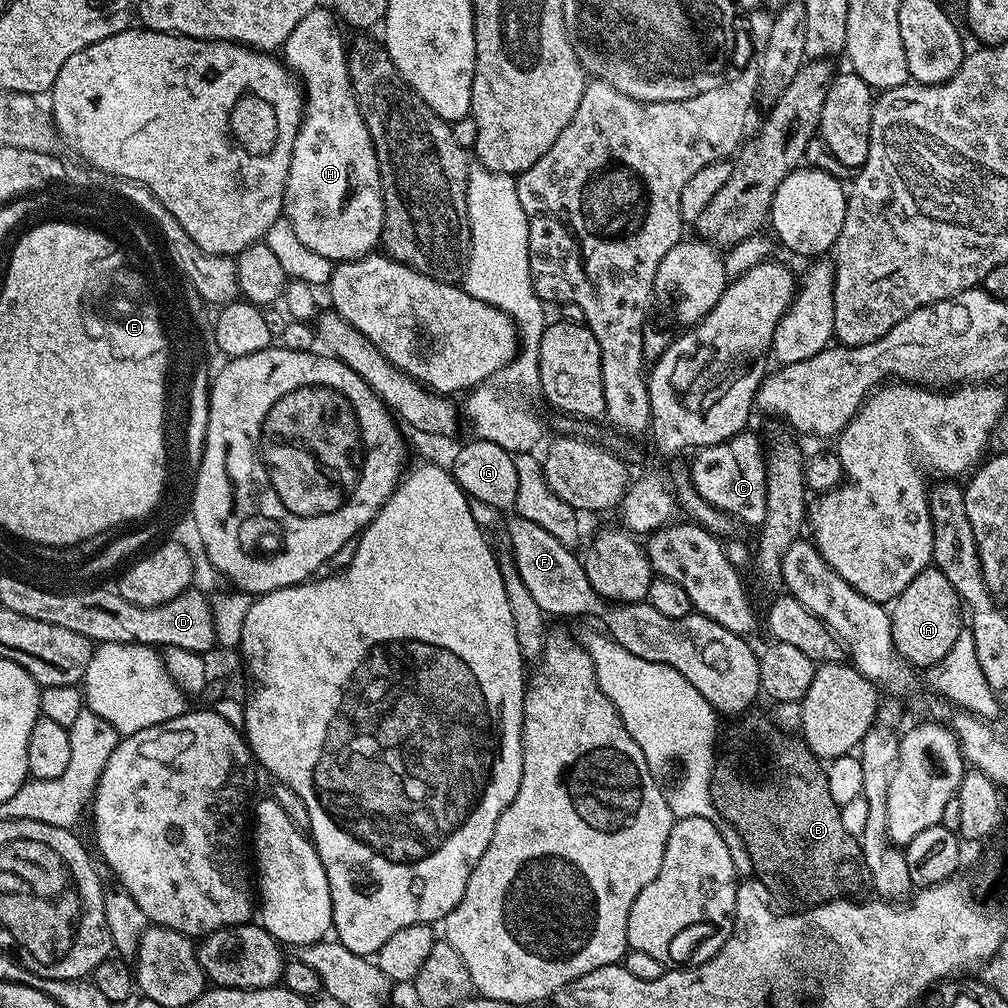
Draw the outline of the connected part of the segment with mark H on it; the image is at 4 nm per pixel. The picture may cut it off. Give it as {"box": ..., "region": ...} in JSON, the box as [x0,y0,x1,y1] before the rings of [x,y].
{"box":[282,6,384,262],"region":[[[317,6],[310,10],[310,14],[306,14],[306,18],[294,26],[282,49],[283,63],[298,77],[304,95],[300,129],[294,138],[294,150],[286,178],[283,215],[290,226],[294,226],[294,231],[304,245],[310,246],[310,250],[322,254],[322,258],[343,262],[357,260],[377,251],[384,235],[384,199],[376,151],[360,113],[352,79],[348,77],[346,40],[340,37],[341,25],[337,17],[325,8]]]}

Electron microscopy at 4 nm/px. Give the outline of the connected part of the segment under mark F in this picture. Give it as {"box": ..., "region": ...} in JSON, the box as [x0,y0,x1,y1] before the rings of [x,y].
{"box":[506,514,605,617],"region":[[[517,514],[508,517],[510,518],[506,530],[509,533],[511,544],[509,547],[515,558],[515,565],[518,566],[526,590],[530,591],[534,602],[538,603],[545,615],[549,617],[582,616],[590,613],[594,616],[601,615],[605,603],[590,586],[581,557],[535,522]]]}

